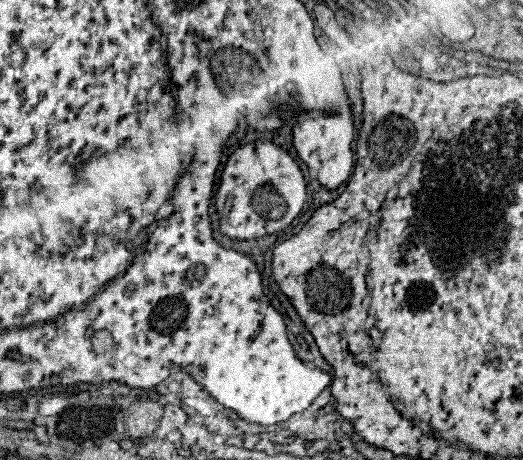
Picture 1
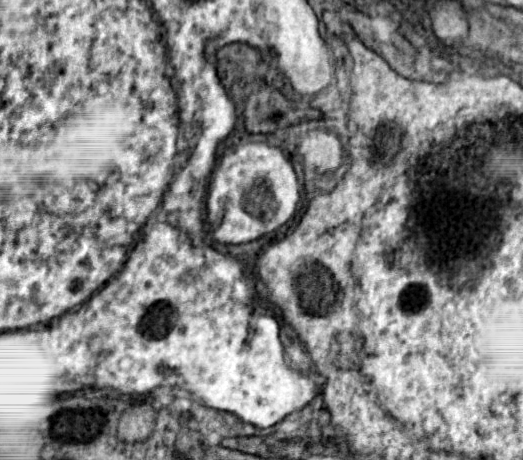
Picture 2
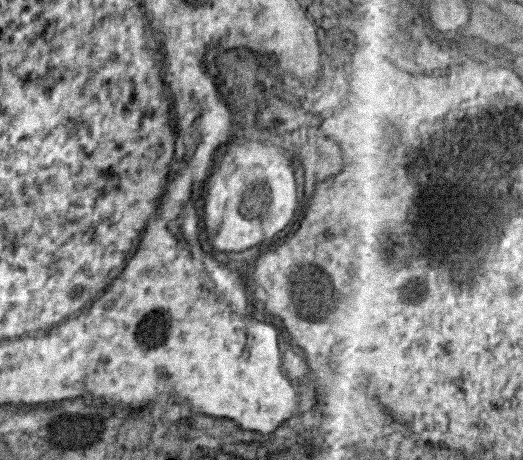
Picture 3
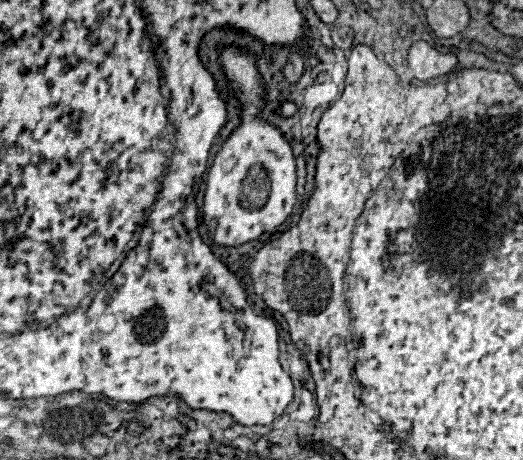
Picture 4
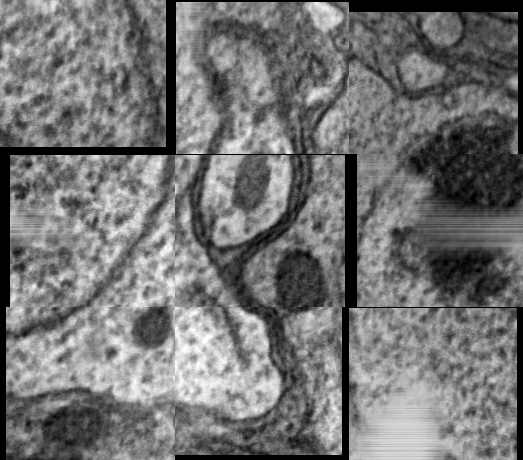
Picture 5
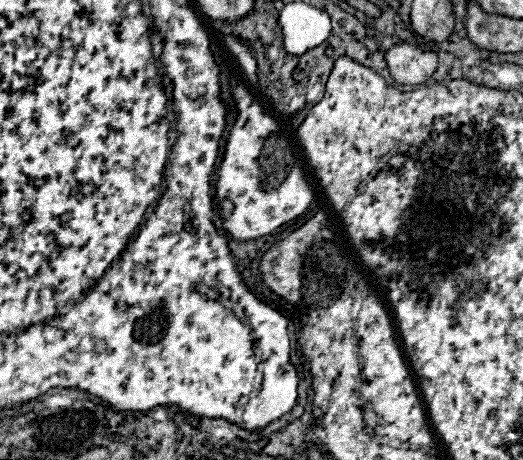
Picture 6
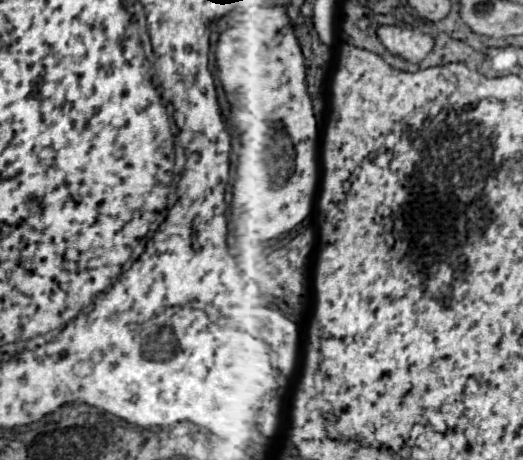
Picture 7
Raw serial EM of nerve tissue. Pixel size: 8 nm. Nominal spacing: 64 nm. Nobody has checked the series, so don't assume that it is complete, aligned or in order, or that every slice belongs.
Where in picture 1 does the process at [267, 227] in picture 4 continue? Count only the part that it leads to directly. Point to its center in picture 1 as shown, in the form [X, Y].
[263, 190]

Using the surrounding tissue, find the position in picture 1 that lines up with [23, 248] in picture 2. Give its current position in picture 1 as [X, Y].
[28, 243]

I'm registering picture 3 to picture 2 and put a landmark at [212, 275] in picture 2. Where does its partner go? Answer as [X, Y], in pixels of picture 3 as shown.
[211, 282]

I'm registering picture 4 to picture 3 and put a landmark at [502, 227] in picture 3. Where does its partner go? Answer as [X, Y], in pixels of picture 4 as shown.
[501, 234]

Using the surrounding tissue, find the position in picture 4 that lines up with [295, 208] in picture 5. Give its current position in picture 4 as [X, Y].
[299, 207]

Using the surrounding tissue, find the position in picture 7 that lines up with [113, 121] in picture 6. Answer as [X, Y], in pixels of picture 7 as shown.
[120, 137]

